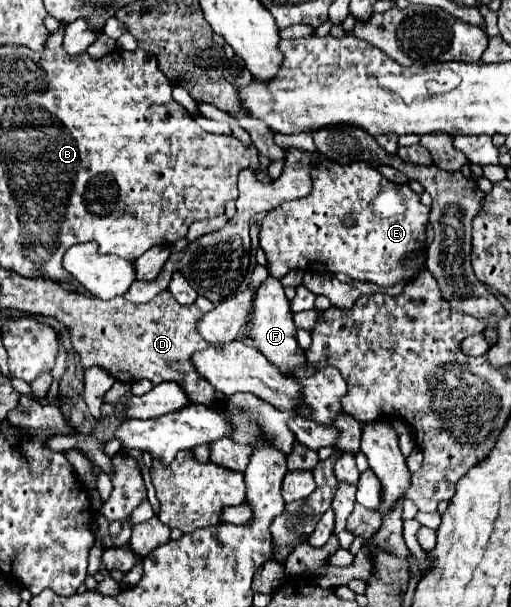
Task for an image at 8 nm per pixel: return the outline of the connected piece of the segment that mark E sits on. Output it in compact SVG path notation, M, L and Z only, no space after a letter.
M320 157L318 167L312 171L312 179L314 185L310 195L282 203L280 207L266 213L260 223L260 247L268 257L272 277L282 277L292 269L314 269L334 275L344 273L352 281L368 281L390 287L408 283L426 271L422 257L426 251L426 225L430 209L420 203L418 193L414 193L406 183L390 183L368 163L340 165L324 157Z

